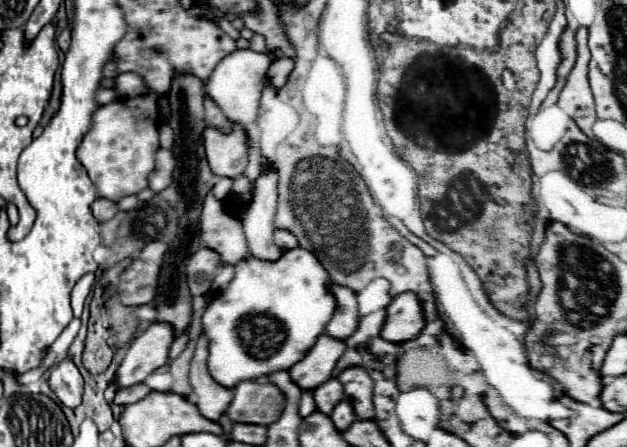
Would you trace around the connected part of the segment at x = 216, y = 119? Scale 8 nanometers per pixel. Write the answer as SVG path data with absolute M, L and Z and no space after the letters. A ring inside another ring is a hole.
M205 101L205 111L207 111L207 121L209 121L209 125L221 125L221 129L229 129L229 125L233 125L233 123L221 113L221 109L217 109L217 105L213 105L213 101Z

